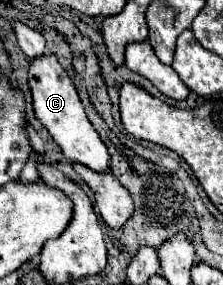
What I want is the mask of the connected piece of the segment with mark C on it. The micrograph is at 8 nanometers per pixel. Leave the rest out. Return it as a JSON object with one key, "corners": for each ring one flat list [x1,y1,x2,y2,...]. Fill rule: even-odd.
{"corners":[[40,55,38,59,30,61,28,67,28,85,32,91,32,101,34,101,34,115,36,119,48,129,52,139,58,143,62,149,64,157,70,163,82,163,90,167,96,173,104,173,110,167,110,155,106,151,106,145,98,137,96,129,88,121,84,107,80,103,80,97,76,93,76,87,72,85,68,73,62,69,58,63,56,55]]}

